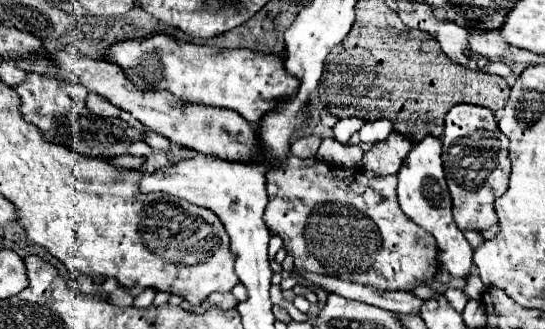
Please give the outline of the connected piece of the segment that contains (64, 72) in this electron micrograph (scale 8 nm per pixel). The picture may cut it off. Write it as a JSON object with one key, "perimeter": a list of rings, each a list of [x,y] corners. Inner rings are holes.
{"perimeter":[[[69,51],[49,53],[49,59],[57,67],[59,81],[81,83],[87,91],[109,99],[119,109],[129,111],[147,129],[171,139],[177,145],[195,149],[205,155],[229,159],[229,161],[253,161],[259,157],[255,129],[237,111],[193,105],[193,103],[175,99],[167,91],[145,91],[143,93],[135,85],[131,85],[129,79],[125,77],[125,73],[121,71],[121,67],[111,61],[97,61],[97,59],[85,57],[81,53],[69,53]]]}

